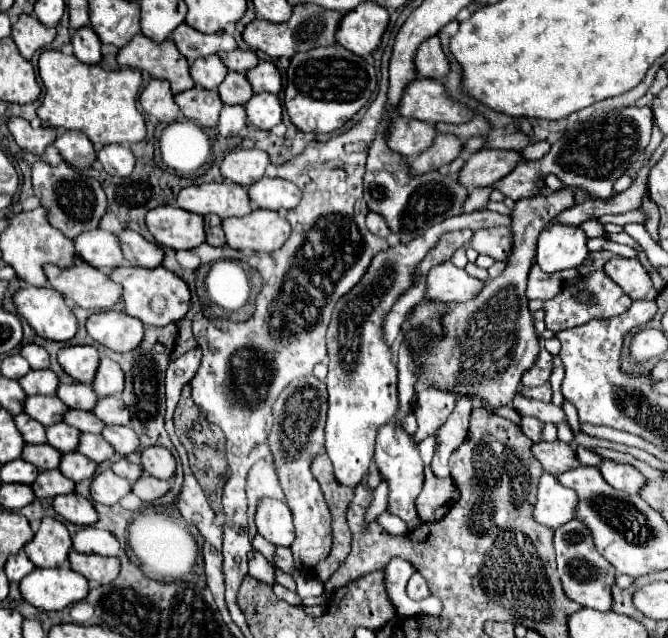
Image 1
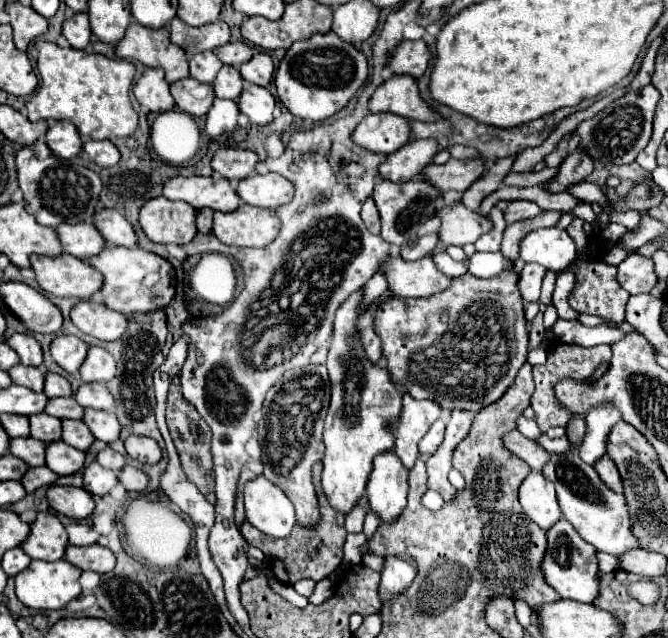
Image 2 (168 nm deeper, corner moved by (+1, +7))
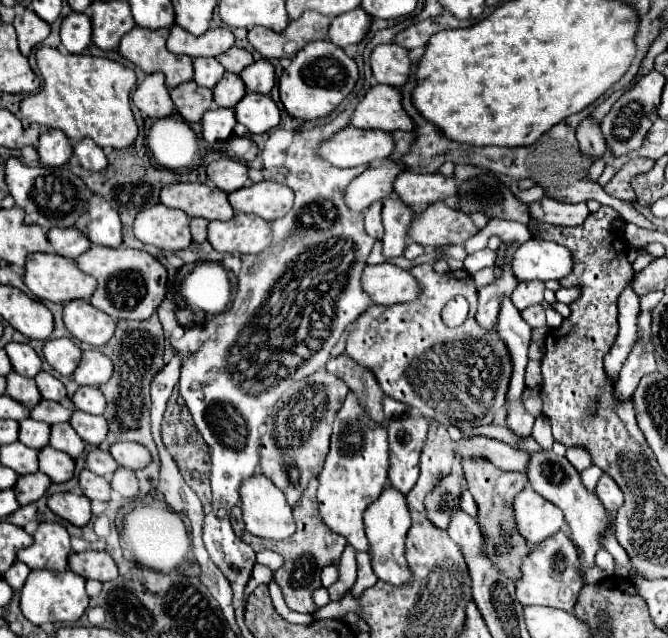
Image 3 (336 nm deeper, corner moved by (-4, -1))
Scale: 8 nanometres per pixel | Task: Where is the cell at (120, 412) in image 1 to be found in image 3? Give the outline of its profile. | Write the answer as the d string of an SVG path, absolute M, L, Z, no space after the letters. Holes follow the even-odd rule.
M78 387L78 391L72 397L72 403L76 409L86 413L104 413L106 409L106 397L98 387Z

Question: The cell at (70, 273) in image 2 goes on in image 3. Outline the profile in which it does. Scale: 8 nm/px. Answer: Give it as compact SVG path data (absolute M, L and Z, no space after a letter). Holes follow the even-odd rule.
M56 253L28 255L24 283L38 299L52 301L52 303L70 303L74 299L90 299L90 295L94 295L94 289L98 285L96 279L92 275L82 273L74 261Z

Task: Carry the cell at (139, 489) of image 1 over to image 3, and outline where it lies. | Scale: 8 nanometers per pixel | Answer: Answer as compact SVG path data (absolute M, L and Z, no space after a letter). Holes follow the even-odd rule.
M120 467L116 473L114 473L114 479L112 479L112 489L118 491L122 497L126 499L132 499L138 495L138 479L134 475L134 471L130 471L128 467Z

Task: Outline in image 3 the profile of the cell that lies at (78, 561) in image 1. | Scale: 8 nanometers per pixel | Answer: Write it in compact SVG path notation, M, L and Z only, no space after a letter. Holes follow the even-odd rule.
M106 551L70 553L68 565L74 573L82 575L84 579L98 579L104 583L104 581L118 577L118 567Z

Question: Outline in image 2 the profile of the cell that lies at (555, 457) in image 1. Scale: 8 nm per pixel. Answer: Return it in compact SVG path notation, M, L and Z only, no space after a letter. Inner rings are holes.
M517 429L505 433L503 443L505 449L513 451L513 455L523 459L531 467L531 471L541 471L541 467L549 461L549 453L543 447L539 447L535 441L523 437Z

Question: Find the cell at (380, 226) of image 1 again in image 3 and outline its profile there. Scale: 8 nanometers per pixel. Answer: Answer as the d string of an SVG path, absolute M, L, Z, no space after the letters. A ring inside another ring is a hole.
M376 201L376 203L372 203L372 205L366 209L366 213L364 213L366 231L368 231L370 237L374 237L374 239L382 239L382 235L384 235L380 211L382 211L382 201Z

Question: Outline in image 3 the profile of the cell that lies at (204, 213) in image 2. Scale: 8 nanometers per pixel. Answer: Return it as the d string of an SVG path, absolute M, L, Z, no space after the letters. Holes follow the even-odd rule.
M192 219L190 221L190 229L192 229L192 239L202 243L208 237L208 221L206 219Z

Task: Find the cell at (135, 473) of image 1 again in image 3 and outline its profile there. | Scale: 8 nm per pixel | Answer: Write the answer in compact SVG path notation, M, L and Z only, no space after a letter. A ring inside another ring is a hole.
M94 449L88 453L88 459L86 459L86 467L92 471L92 473L98 473L106 479L112 479L114 471L118 469L118 463L116 459L106 453L106 451L100 451L100 449Z

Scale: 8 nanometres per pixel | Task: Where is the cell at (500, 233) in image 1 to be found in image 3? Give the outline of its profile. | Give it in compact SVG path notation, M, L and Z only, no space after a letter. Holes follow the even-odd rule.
M442 201L418 213L410 227L410 239L424 247L464 245L478 233L480 229L472 223L470 215L452 209Z

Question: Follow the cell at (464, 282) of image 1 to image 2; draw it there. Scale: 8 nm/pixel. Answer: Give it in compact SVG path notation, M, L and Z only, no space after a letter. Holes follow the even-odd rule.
M389 255L381 261L379 271L389 283L395 297L431 297L445 291L451 283L447 275L437 271L431 257L419 261L405 261L401 255Z

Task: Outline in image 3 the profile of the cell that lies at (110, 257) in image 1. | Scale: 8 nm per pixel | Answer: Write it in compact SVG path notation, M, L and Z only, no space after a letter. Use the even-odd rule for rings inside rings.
M54 227L48 231L48 239L50 239L52 251L68 259L78 259L82 253L86 253L92 247L90 239L76 227L70 227L70 229Z

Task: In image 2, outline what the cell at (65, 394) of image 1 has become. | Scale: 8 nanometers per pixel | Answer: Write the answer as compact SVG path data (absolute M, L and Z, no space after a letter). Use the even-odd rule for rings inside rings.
M47 373L43 393L47 397L69 397L71 395L71 385L69 385L69 381L65 377L55 375L55 373Z

